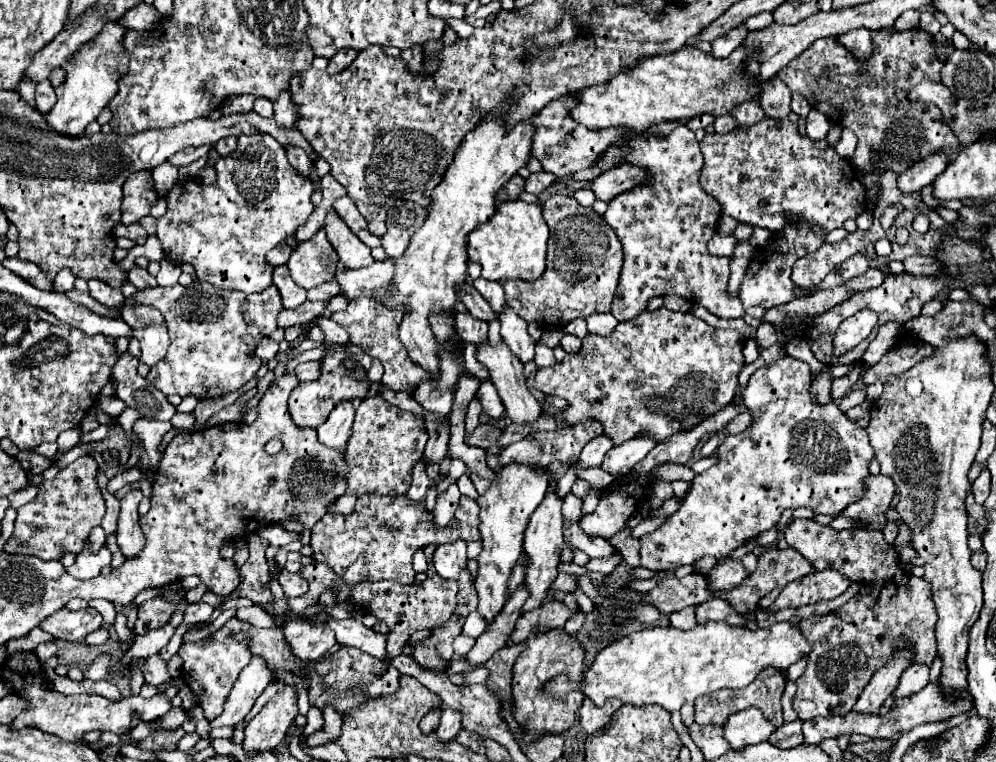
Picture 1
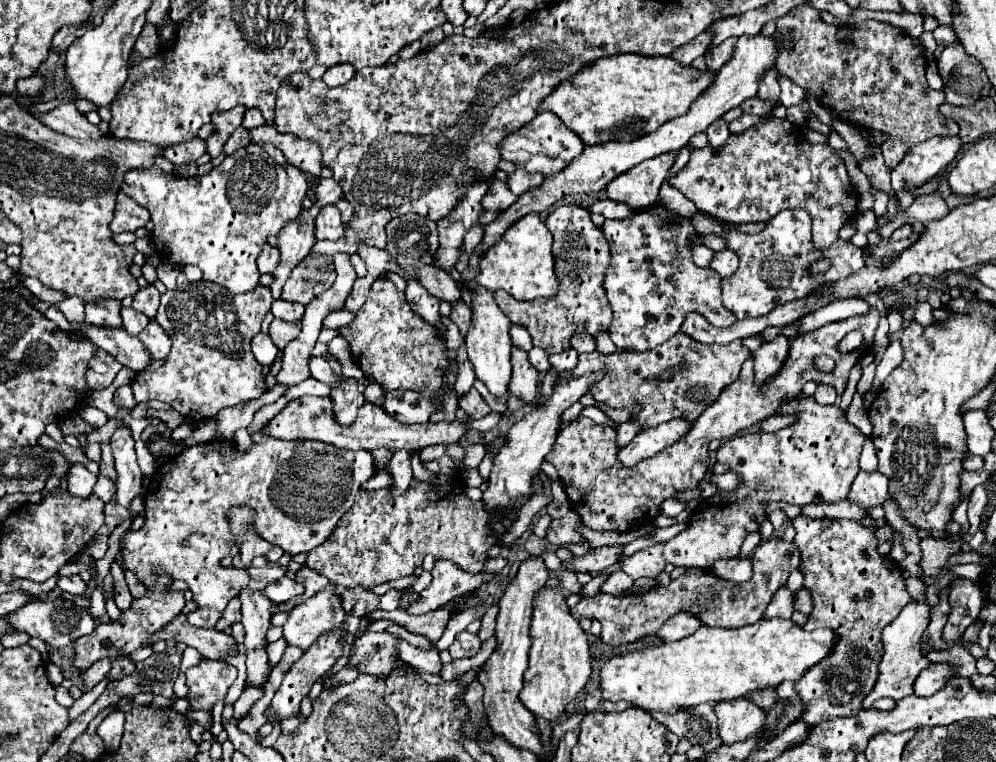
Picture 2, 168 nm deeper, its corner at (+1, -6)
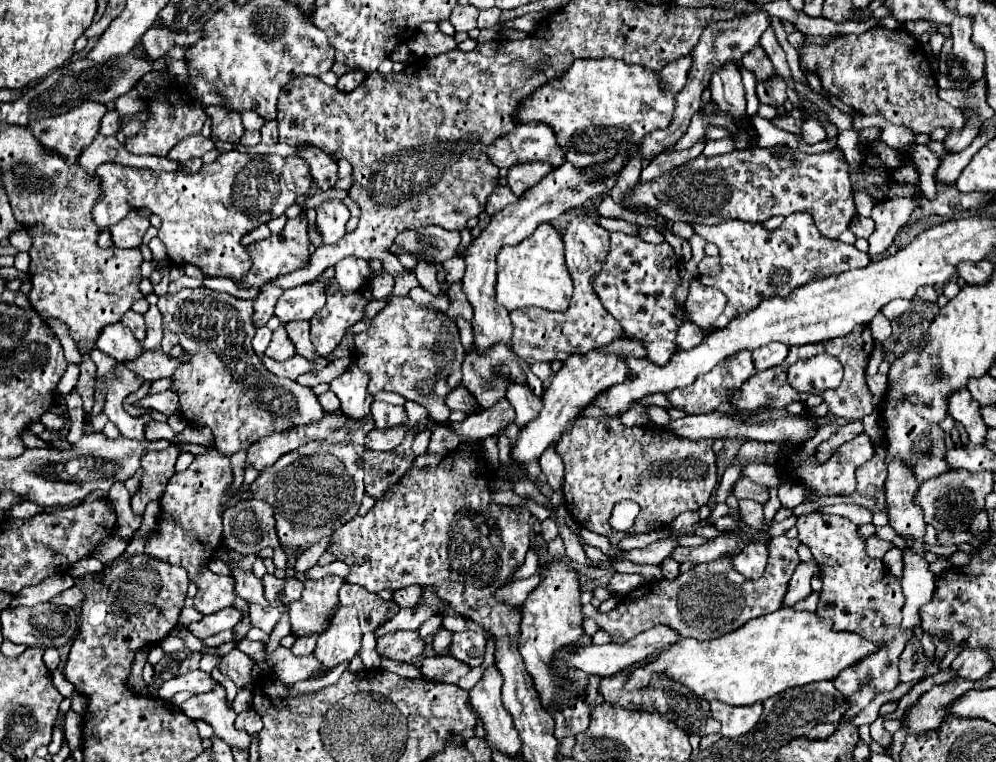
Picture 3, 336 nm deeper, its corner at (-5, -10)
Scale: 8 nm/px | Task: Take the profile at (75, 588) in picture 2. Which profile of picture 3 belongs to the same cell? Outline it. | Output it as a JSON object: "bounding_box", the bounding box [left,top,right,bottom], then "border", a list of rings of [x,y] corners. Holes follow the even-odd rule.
{"bounding_box":[51,586,83,606],"border":[[[73,586],[73,588],[57,594],[51,602],[57,604],[57,606],[67,606],[67,604],[69,604],[69,606],[79,606],[79,604],[83,602],[83,592],[81,592],[77,586]]]}

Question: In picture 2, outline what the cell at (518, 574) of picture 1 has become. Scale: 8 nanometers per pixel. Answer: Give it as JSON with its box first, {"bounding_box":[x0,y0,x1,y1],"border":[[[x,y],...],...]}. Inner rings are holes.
{"bounding_box":[477,606,497,640],"border":[[[491,606],[481,618],[481,630],[477,632],[481,640],[489,640],[495,634],[495,618],[497,618],[497,606]]]}

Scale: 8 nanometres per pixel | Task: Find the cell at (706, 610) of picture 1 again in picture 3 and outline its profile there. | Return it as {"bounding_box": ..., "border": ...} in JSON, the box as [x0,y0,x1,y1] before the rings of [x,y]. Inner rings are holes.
{"bounding_box":[567,626,679,676],"border":[[[655,626],[653,630],[647,630],[647,632],[641,632],[637,634],[633,640],[625,642],[625,644],[605,644],[605,646],[595,646],[595,644],[589,644],[589,646],[579,646],[577,652],[573,656],[567,658],[567,662],[575,668],[581,668],[583,672],[587,674],[597,674],[597,676],[613,676],[617,672],[621,672],[623,668],[629,668],[637,662],[643,662],[647,660],[651,654],[659,652],[659,650],[665,650],[669,646],[673,646],[675,642],[679,640],[679,634],[677,630],[671,630],[669,626]]]}

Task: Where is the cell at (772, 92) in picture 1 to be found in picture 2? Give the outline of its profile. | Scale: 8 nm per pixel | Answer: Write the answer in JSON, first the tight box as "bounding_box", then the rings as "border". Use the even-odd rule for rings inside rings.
{"bounding_box":[759,70,779,106],"border":[[[771,70],[771,74],[763,74],[763,82],[759,82],[759,98],[763,100],[775,100],[775,106],[779,104],[779,82],[775,72]]]}

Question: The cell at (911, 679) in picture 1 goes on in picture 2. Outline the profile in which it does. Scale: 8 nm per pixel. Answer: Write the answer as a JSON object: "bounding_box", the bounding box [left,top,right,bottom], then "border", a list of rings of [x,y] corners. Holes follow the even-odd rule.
{"bounding_box":[915,664,955,696],"border":[[[931,664],[929,668],[925,668],[919,678],[915,680],[915,694],[917,696],[931,696],[937,690],[941,690],[945,686],[945,682],[949,682],[955,676],[955,668],[951,664]]]}

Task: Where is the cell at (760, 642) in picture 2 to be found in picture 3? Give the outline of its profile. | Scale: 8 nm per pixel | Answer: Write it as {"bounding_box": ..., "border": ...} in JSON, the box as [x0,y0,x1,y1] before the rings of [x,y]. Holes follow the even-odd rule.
{"bounding_box":[623,608,877,706],"border":[[[779,608],[721,638],[703,642],[685,638],[669,646],[653,662],[635,668],[623,688],[627,692],[643,690],[649,686],[653,674],[665,674],[707,702],[717,700],[729,706],[751,706],[793,686],[831,680],[873,650],[877,650],[873,642],[855,632],[835,632],[831,622],[821,620],[817,614]]]}

